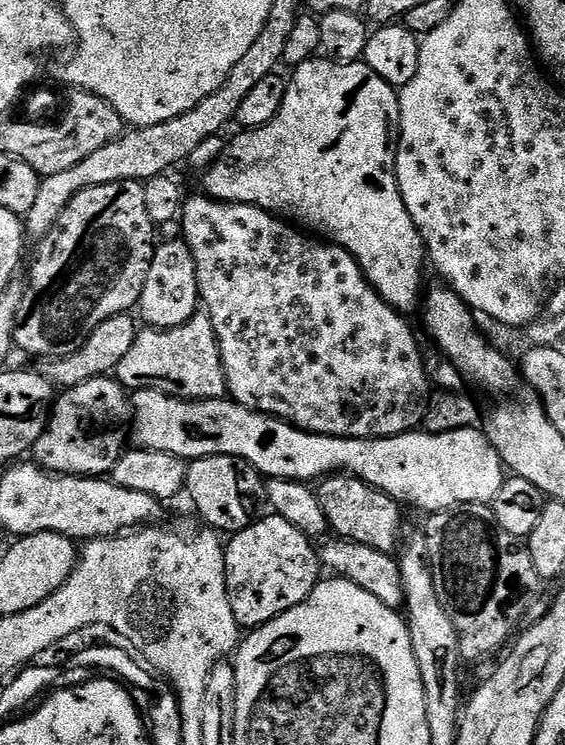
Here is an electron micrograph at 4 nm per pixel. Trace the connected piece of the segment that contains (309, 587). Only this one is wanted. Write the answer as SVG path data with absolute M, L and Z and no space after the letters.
M276 513L266 514L229 540L224 552L227 596L241 629L258 628L308 600L322 578L319 551L311 537Z

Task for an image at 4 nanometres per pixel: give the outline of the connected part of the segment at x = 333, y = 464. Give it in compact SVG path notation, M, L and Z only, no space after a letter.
M138 388L131 393L130 399L132 401L132 422L130 425L130 444L132 448L154 450L162 454L170 454L171 456L177 456L179 460L185 462L191 462L198 458L206 458L207 456L233 456L234 458L242 458L246 462L250 462L250 466L257 468L260 475L268 480L303 480L305 482L316 482L325 476L334 476L337 474L356 476L362 482L369 484L378 491L386 493L390 499L399 501L401 505L407 506L407 504L413 504L414 507L421 508L424 514L444 512L448 508L463 508L466 504L491 505L498 494L498 490L502 490L506 479L506 469L503 462L500 461L498 450L494 450L494 446L488 441L487 435L485 435L483 431L480 433L481 429L479 427L463 428L462 430L454 430L453 432L413 430L411 432L404 432L401 436L383 436L377 440L355 440L354 438L319 436L313 432L304 432L286 420L280 420L277 416L267 416L264 412L255 412L246 406L236 403L236 401L231 398L221 398L219 400L183 400L177 396L168 396L165 392L159 392L158 390Z

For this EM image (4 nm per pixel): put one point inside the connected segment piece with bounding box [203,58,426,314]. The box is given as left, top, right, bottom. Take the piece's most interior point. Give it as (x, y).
(328, 159)

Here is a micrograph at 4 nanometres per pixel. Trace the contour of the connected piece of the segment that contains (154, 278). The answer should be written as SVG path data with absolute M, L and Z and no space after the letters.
M181 238L178 240L163 241L157 245L154 258L151 259L150 271L146 274L146 286L142 286L140 303L138 305L139 319L150 328L177 328L196 315L201 307L200 291L198 290L197 266L187 243Z

